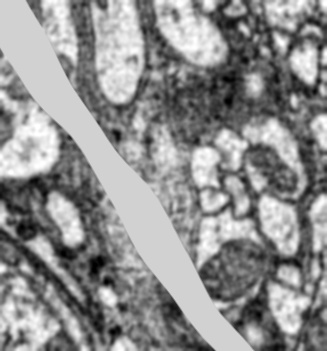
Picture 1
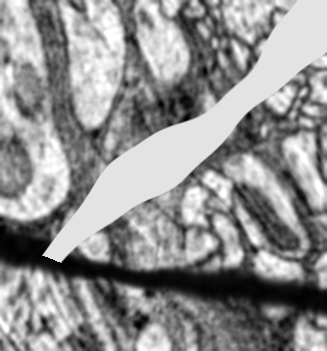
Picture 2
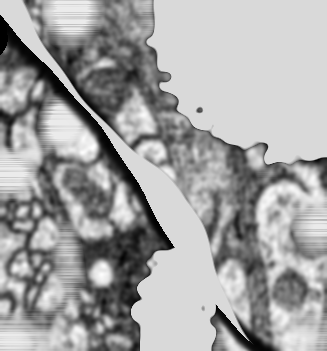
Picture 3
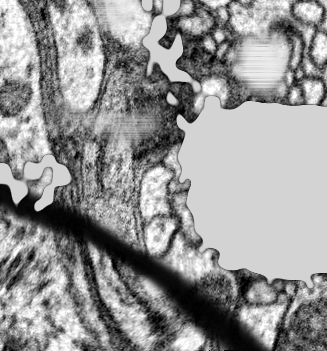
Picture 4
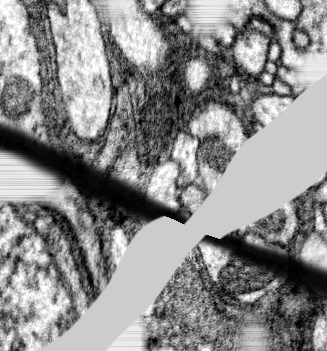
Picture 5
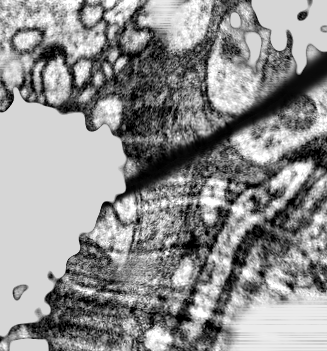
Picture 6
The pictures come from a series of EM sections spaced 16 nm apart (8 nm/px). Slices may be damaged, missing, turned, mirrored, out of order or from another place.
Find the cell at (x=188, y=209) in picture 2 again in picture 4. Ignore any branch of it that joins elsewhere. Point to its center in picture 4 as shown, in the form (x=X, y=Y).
(x=153, y=195)

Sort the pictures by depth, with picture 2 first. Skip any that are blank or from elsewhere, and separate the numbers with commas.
2, 1, 5, 3, 4, 6

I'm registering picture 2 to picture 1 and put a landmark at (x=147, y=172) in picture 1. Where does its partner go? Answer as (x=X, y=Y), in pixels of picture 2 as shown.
(x=143, y=214)

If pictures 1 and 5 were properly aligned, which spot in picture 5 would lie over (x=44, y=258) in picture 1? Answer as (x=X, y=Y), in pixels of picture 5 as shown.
(x=65, y=205)

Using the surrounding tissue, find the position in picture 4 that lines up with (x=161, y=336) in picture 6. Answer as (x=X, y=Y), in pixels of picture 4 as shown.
(x=186, y=337)

